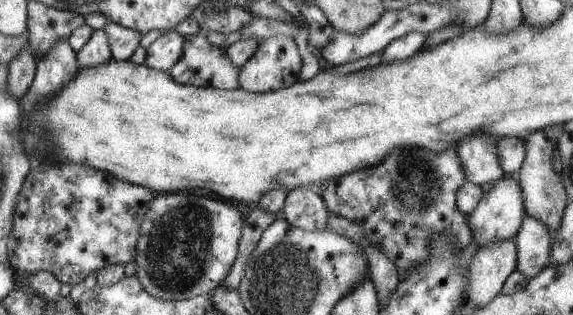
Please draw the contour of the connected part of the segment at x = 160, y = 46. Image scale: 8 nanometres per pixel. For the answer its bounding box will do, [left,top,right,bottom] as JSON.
[143,30,184,71]

